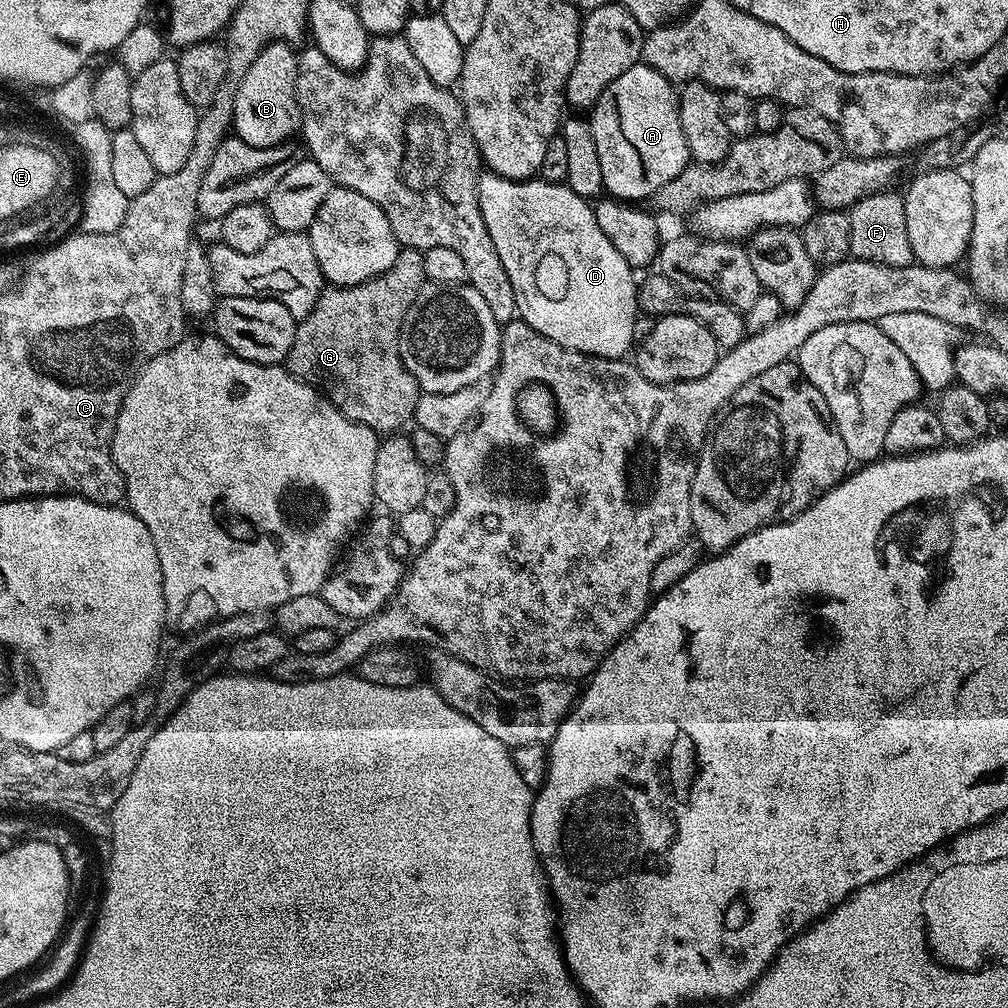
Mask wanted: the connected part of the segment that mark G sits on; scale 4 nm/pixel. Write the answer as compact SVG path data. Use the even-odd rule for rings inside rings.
M401 247L390 270L358 286L325 287L314 310L310 310L310 314L297 323L294 342L288 351L286 367L292 375L323 392L337 410L346 414L346 418L362 426L370 426L377 434L399 433L403 429L400 427L415 417L416 403L422 395L400 357L400 331L414 298L426 283L422 270L423 257L421 249Z

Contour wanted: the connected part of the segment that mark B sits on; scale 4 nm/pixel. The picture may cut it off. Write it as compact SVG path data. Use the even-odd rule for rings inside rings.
M273 42L260 51L258 58L239 77L240 85L235 85L232 97L232 128L242 142L259 148L273 148L279 144L287 144L292 136L301 131L300 107L296 97L296 57L297 49L288 42Z

